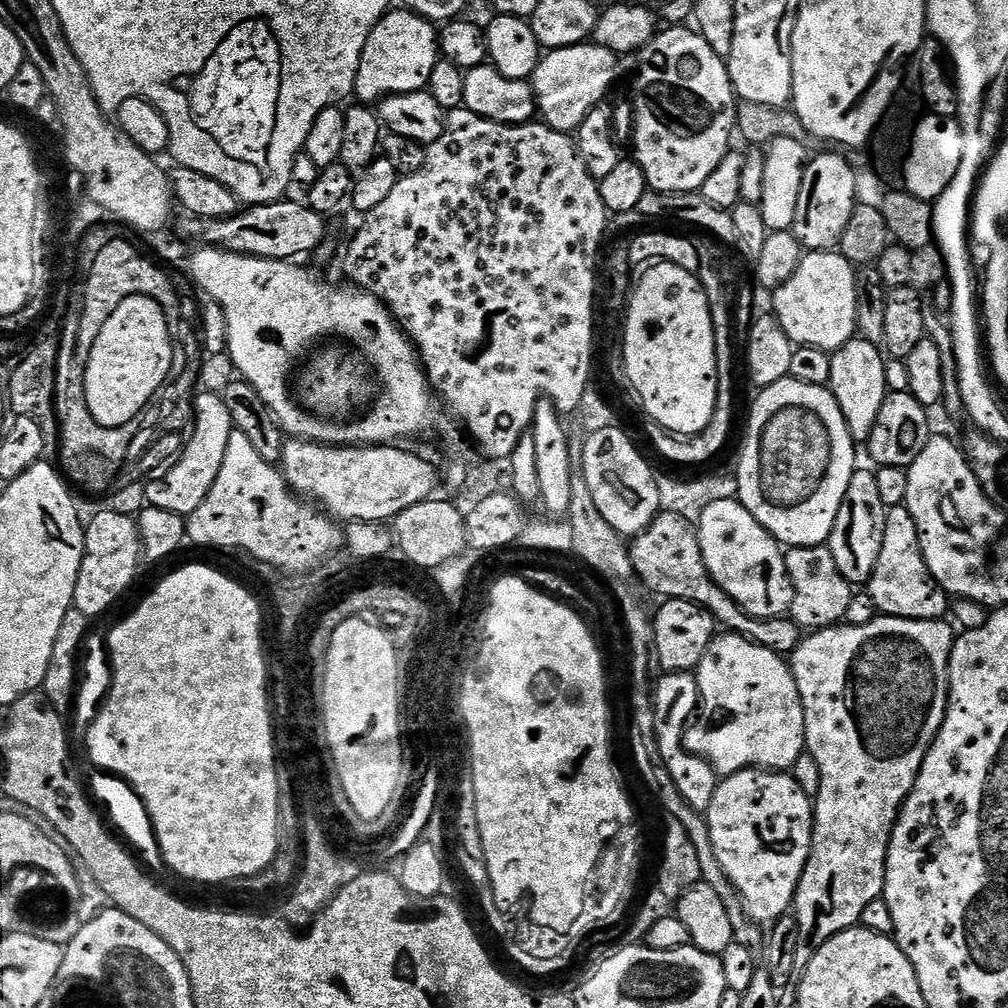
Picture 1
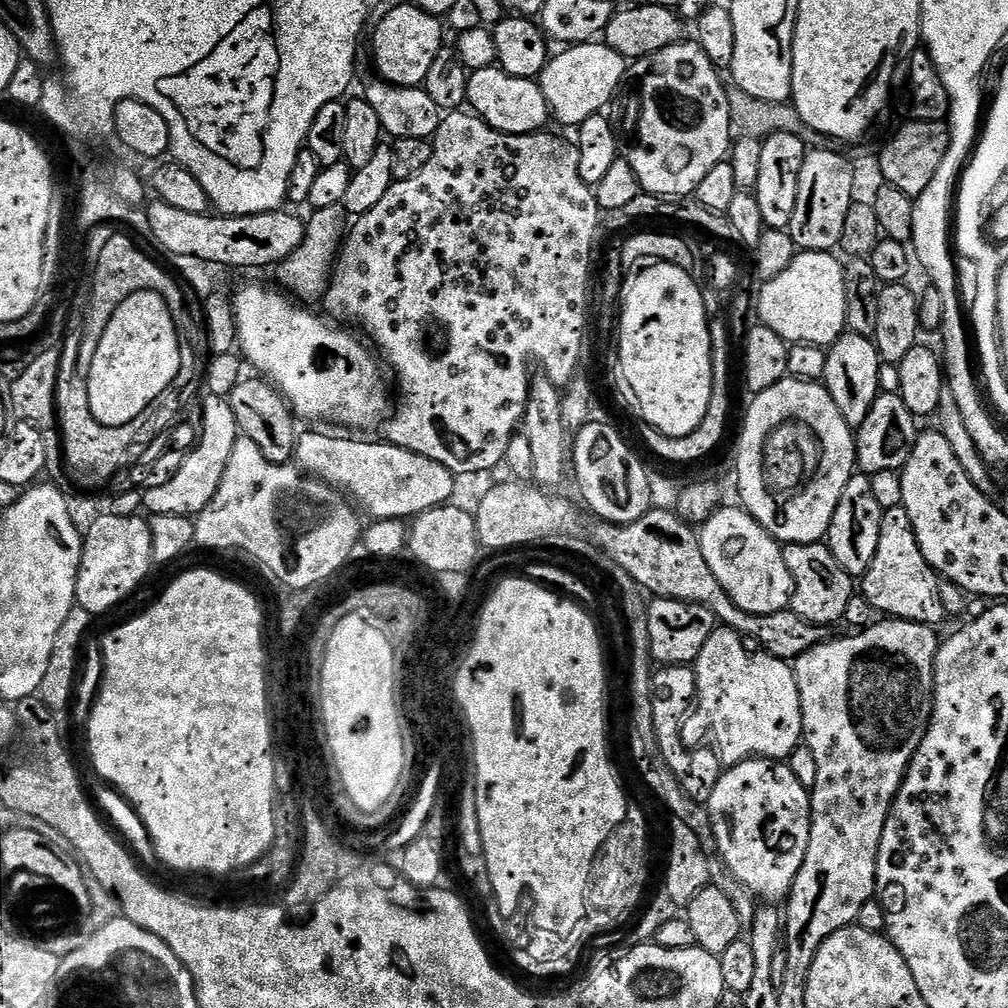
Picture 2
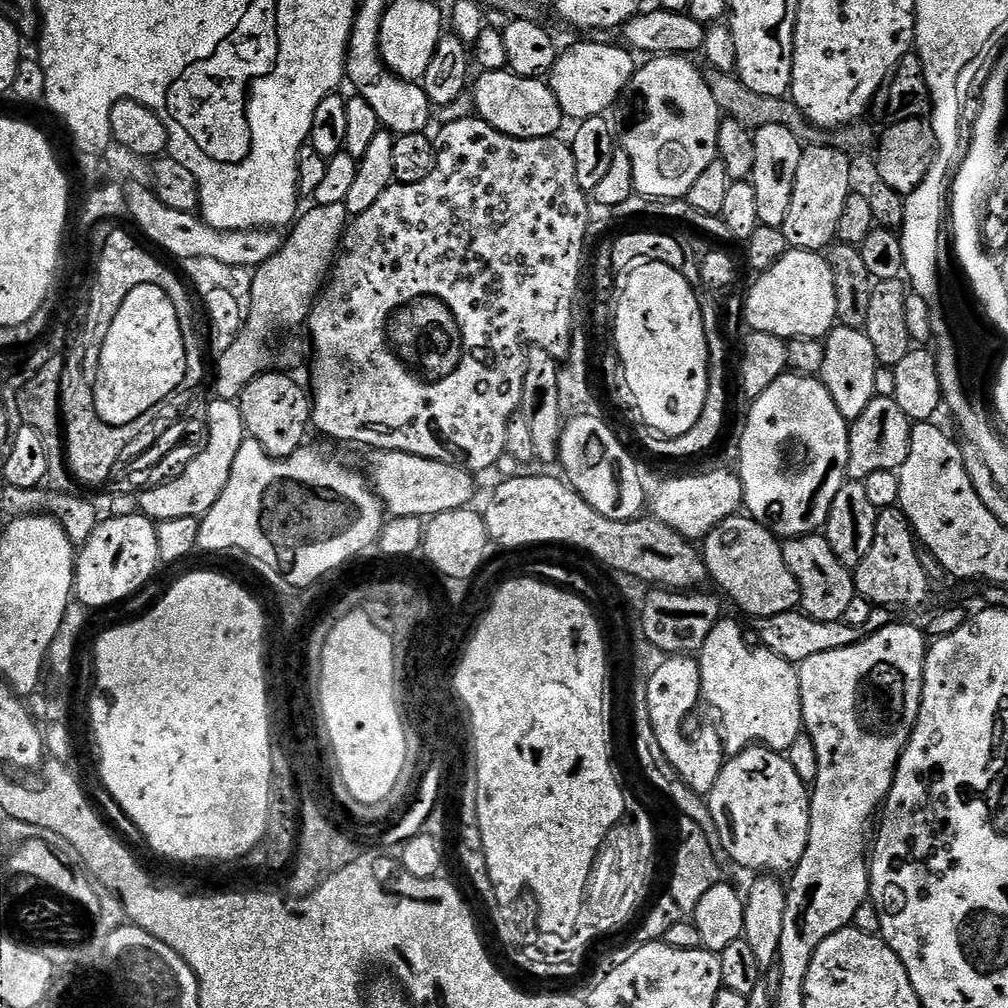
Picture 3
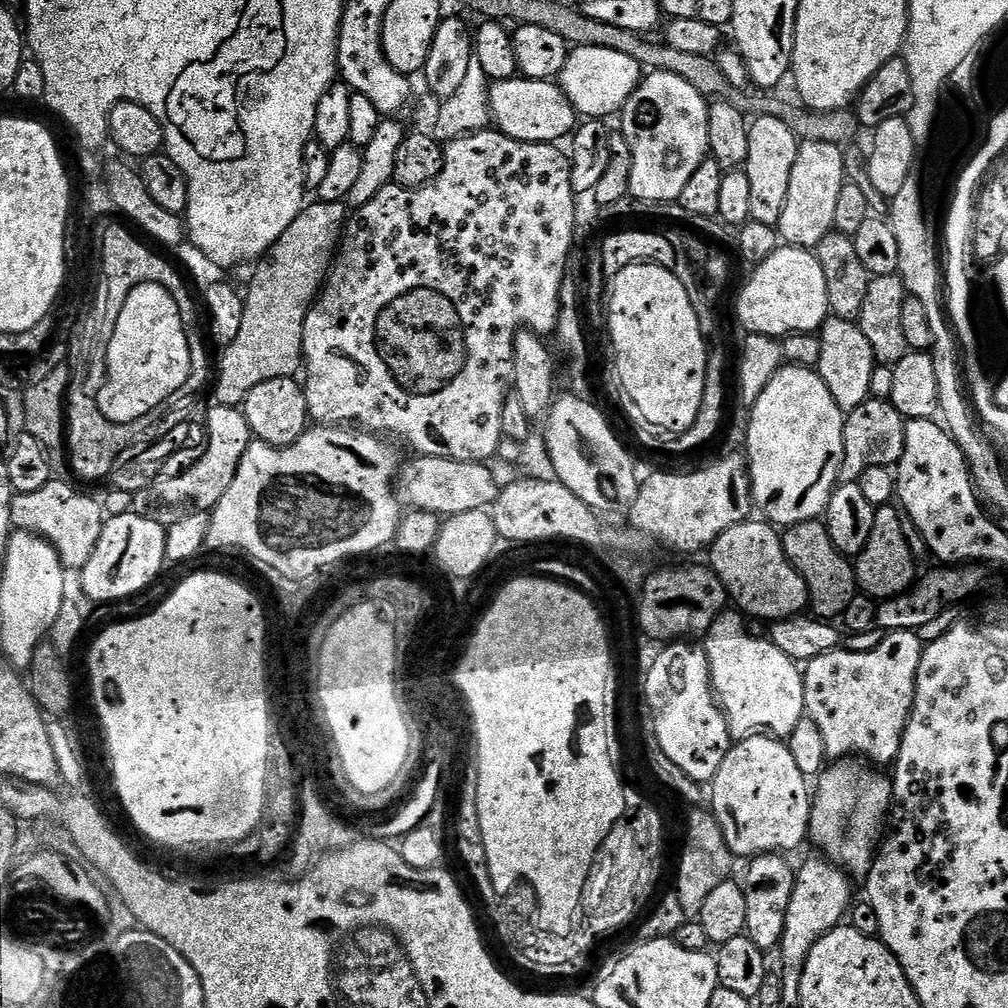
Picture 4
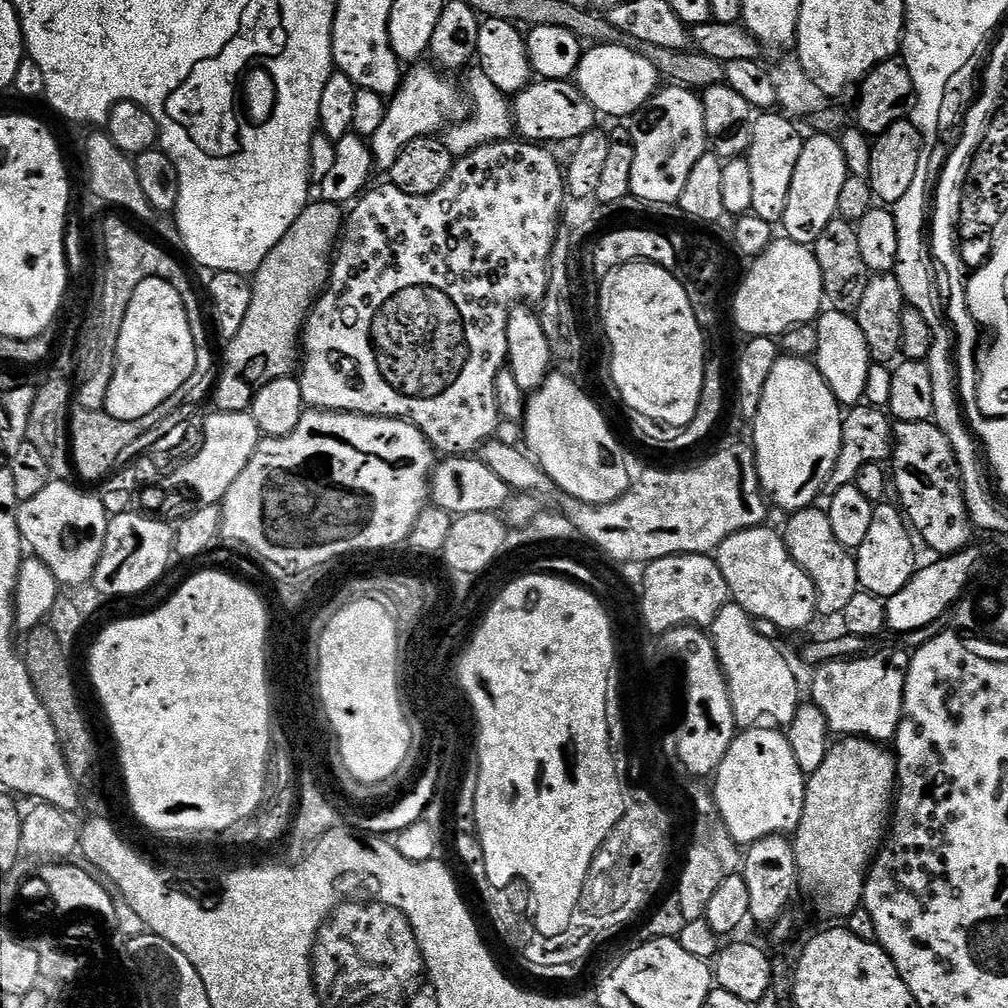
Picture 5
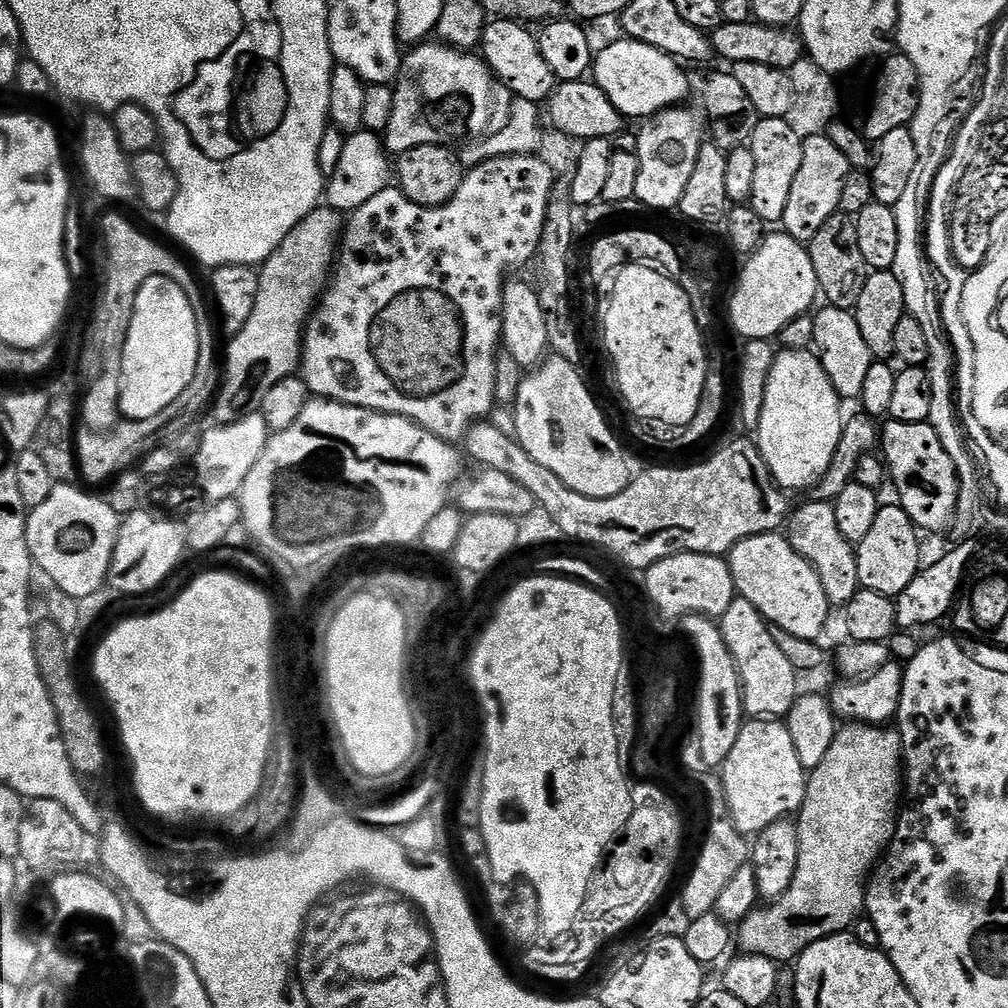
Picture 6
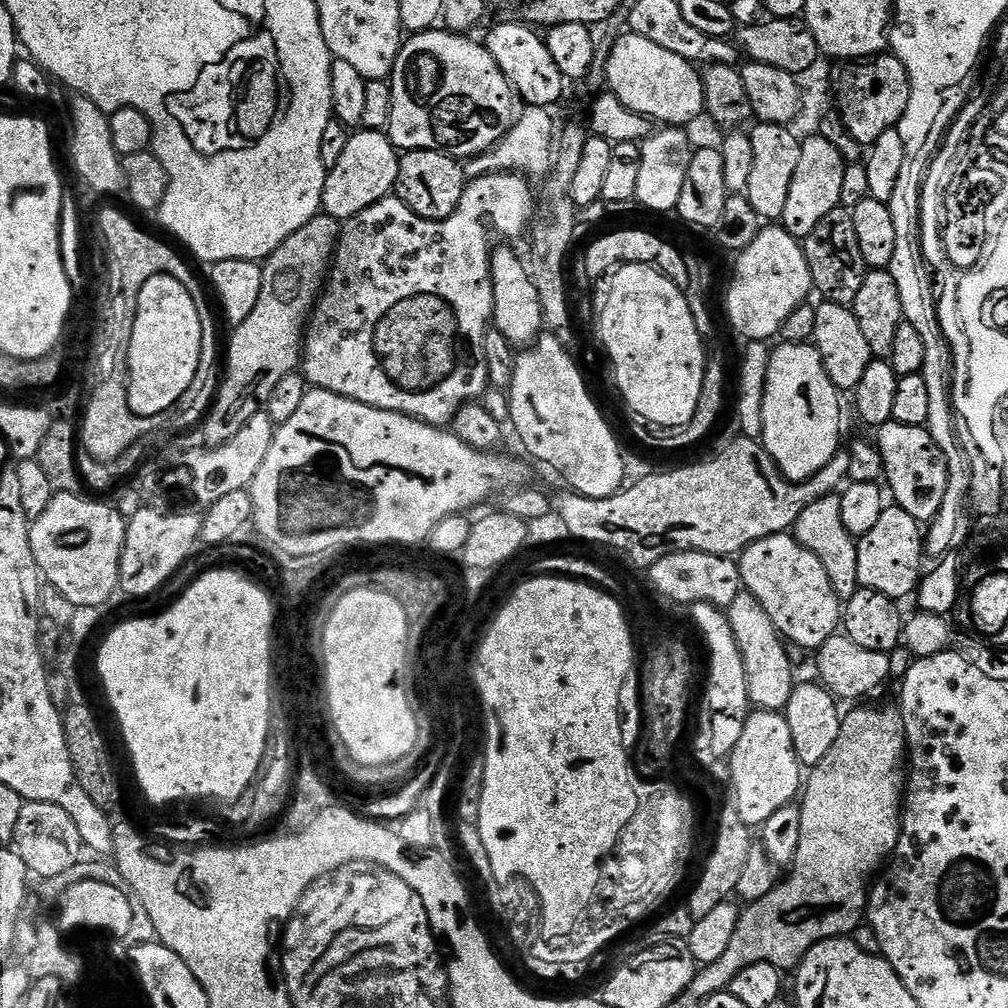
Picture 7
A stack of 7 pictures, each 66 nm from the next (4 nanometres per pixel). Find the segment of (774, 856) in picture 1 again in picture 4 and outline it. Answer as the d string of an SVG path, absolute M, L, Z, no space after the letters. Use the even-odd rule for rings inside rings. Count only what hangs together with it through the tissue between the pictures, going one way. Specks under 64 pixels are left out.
M757 734L747 736L745 740L735 741L722 761L718 774L712 779L710 791L712 791L710 811L719 822L733 857L751 858L762 856L766 852L792 854L803 840L809 839L808 823L812 813L810 784L802 770L798 770L798 765L794 763L794 754L790 754L783 739Z

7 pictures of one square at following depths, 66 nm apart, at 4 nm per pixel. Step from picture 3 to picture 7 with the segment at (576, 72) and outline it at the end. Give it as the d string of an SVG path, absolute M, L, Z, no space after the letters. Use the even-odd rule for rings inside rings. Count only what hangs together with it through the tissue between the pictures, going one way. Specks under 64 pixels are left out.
M624 34L624 37L615 45L611 45L608 53L606 69L606 84L612 93L619 98L622 106L632 112L648 117L653 122L664 126L688 126L691 120L696 120L704 112L704 82L697 65L688 60L678 58L678 54L670 54L670 50L662 50L647 38Z

